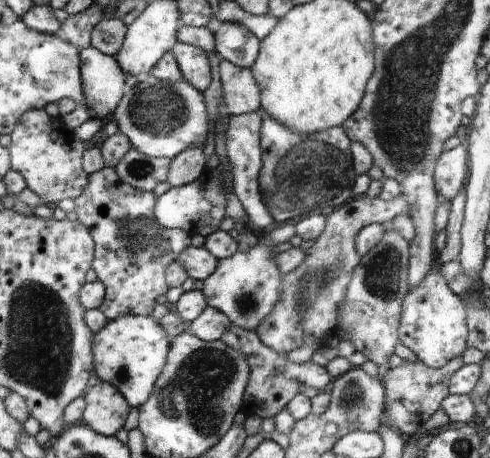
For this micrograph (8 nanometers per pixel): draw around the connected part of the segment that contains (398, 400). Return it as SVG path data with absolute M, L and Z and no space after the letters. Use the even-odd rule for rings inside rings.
M459 355L453 361L439 368L427 367L419 360L403 360L403 365L389 369L387 375L383 377L382 384L386 393L386 408L384 412L387 413L387 417L391 421L391 427L397 429L406 439L418 437L419 427L431 419L431 415L441 408L443 399L450 394L448 377L459 369L462 364L462 355Z

